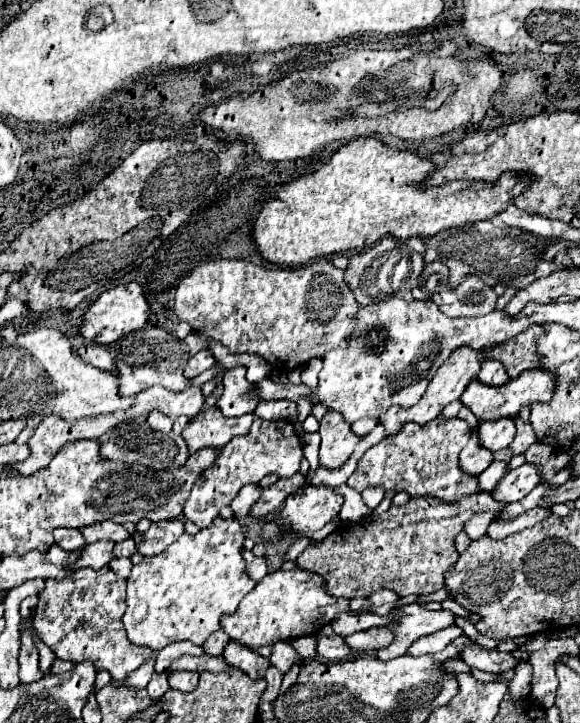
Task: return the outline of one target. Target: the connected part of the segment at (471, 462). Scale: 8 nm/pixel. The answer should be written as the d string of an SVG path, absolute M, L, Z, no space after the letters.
M474 426L466 448L462 448L462 452L460 452L460 466L462 466L462 470L466 470L468 474L478 476L492 462L494 462L494 452L480 444L480 440L478 440L478 426Z

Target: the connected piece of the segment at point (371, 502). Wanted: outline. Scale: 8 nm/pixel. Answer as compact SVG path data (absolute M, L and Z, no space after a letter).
M370 488L370 490L364 490L362 492L362 500L368 508L376 508L384 498L384 490L378 490L378 488Z

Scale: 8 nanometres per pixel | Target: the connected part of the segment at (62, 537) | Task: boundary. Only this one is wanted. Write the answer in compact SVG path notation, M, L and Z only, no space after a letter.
M56 528L54 530L54 540L62 550L68 550L68 552L72 552L76 548L82 548L86 544L82 534L76 528Z

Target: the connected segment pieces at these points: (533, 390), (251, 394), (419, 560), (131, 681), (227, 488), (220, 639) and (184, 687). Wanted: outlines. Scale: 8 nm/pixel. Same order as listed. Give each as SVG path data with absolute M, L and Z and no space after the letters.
M532 368L532 370L524 370L520 372L520 376L510 378L506 384L502 386L486 386L480 380L470 382L470 386L466 386L466 392L460 396L460 402L464 406L468 406L474 416L478 420L498 420L502 416L516 416L522 406L534 406L538 402L550 402L554 392L558 386L558 376L554 376L552 370L546 368Z
M236 366L226 370L222 378L222 396L218 398L218 408L224 416L242 416L254 412L260 404L256 396L256 384L246 380L246 366Z
M490 492L462 496L454 502L414 498L400 508L390 508L378 518L336 526L328 538L312 542L298 556L298 568L322 574L334 596L370 598L370 594L382 588L390 588L400 596L426 596L444 588L444 572L450 570L460 556L454 548L454 538L464 530L464 524L474 514L500 512L506 506L506 502L496 500Z
M148 662L146 666L140 666L134 674L130 674L126 680L124 680L124 686L128 686L128 688L146 688L146 684L150 682L150 678L152 678L152 674L154 674L154 662Z
M256 418L254 426L250 428L250 434L242 438L232 438L220 450L214 470L206 470L206 474L198 478L184 506L184 518L200 528L208 528L212 520L218 516L218 512L232 502L232 498L244 484L258 484L266 474L290 478L292 474L298 472L300 458L302 458L302 442L292 422L286 420L272 422L272 420Z
M218 630L218 634L212 634L206 644L204 644L204 650L206 654L222 654L222 650L226 648L226 644L230 642L228 634L224 630Z
M176 670L168 676L170 688L182 690L182 692L194 690L198 686L198 680L200 680L200 674L198 672L188 672L188 670Z

